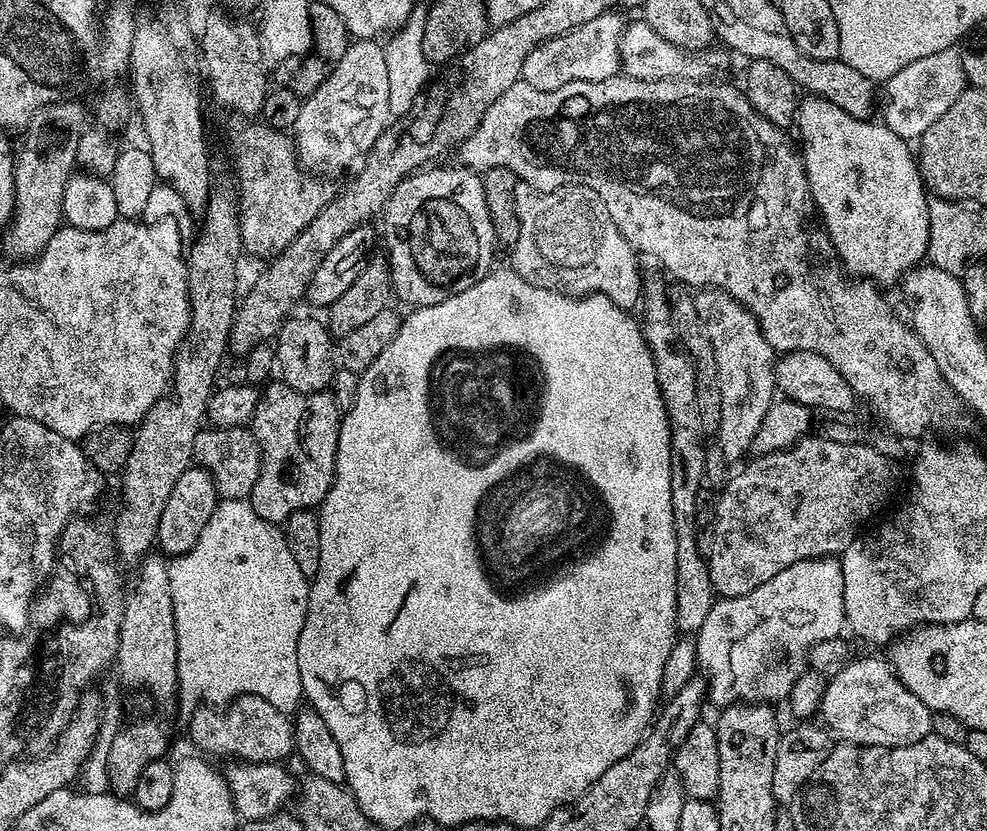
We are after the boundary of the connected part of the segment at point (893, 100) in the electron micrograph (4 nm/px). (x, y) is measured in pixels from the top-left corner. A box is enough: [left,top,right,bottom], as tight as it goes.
[882,46,967,140]

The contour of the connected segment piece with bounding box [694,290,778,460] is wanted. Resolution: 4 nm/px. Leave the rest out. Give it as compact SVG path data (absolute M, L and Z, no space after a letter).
M700 290L695 293L694 299L700 325L708 335L708 345L714 354L722 390L722 422L714 436L720 439L721 454L728 460L738 460L747 448L753 447L762 418L766 418L774 403L772 395L778 392L774 349L770 342L766 342L752 311L730 294L719 290Z

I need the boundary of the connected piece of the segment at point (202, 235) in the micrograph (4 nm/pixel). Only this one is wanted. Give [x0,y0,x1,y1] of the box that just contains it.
[114,188,244,565]

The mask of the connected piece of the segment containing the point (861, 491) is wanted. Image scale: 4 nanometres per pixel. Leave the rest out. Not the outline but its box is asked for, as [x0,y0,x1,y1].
[706,434,897,598]

